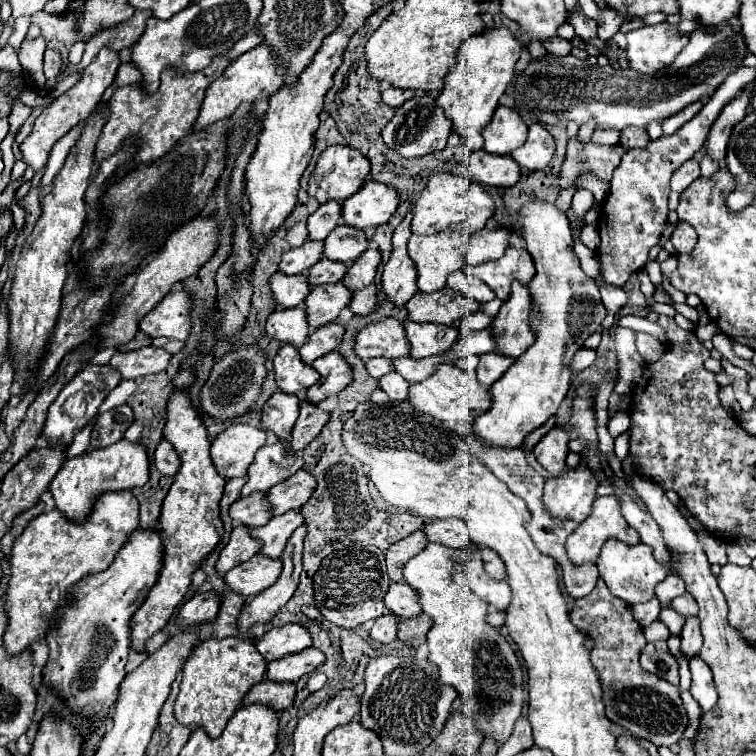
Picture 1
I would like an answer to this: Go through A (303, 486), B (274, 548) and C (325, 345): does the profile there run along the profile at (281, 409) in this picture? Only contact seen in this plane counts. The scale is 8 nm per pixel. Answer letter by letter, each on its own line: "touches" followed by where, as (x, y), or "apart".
A: apart
B: apart
C: apart

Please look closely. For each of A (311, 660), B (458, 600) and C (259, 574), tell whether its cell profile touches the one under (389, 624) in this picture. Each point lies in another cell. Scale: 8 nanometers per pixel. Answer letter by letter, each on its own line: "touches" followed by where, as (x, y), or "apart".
A: apart
B: apart
C: apart

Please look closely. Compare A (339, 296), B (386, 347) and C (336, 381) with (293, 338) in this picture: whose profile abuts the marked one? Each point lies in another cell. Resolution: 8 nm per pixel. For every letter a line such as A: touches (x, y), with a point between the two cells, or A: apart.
A: touches (306, 318)
B: apart
C: apart

